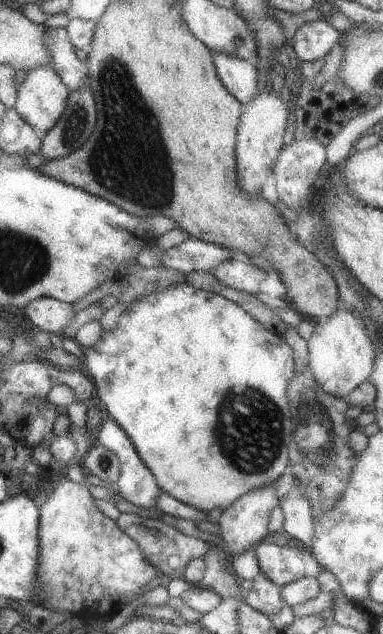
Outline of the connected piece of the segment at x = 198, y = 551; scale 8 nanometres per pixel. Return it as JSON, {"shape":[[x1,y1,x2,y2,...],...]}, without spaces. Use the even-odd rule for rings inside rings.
{"shape":[[119,514,115,524,126,536,128,536,138,546,143,559,156,570,159,575,168,576,172,579,180,579,186,564,194,558,203,558,206,553,208,543,200,538,180,534,168,524,158,523,158,520,152,521,141,519,136,514]]}

